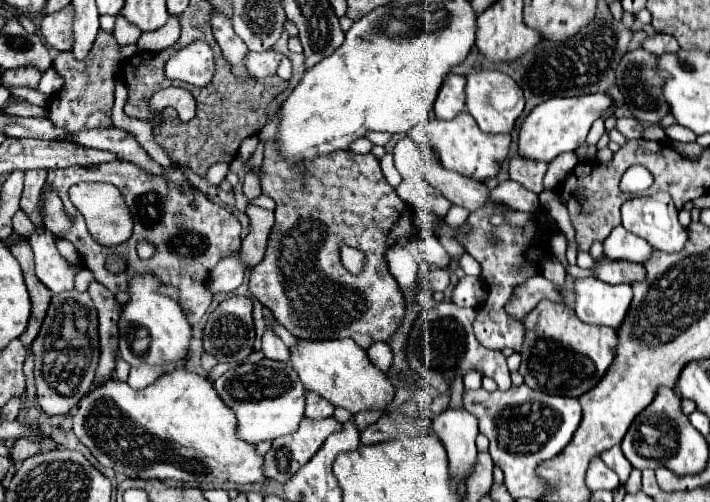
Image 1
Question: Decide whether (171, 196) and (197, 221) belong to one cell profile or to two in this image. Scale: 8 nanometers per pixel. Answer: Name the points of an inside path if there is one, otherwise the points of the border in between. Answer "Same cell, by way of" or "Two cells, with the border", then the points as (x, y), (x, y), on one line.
Same cell, by way of (183, 207)

